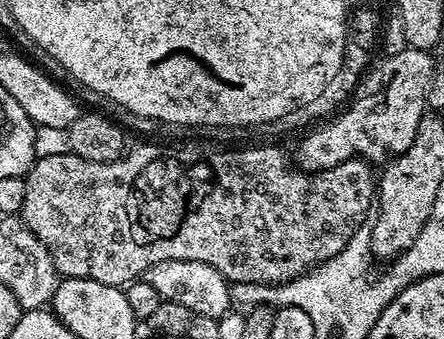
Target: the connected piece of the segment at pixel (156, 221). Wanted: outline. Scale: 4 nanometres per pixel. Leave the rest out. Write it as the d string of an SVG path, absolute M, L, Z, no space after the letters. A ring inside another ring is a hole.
M164 143L148 144L152 145L136 145L133 149L131 146L119 161L110 163L94 163L70 152L37 157L33 161L32 168L24 177L26 199L22 202L18 216L26 228L32 231L46 247L61 278L94 279L98 283L127 287L133 281L143 278L144 272L154 267L154 263L166 263L166 259L190 259L214 267L214 271L218 271L227 281L237 286L282 285L286 281L294 280L295 277L301 277L309 269L315 269L316 266L324 264L344 250L346 243L350 243L357 229L365 224L364 216L367 215L368 208L371 205L373 208L374 205L373 166L363 159L338 163L338 167L330 167L317 173L305 173L290 164L289 154L287 157L276 143L260 143L256 145L257 149L204 149L208 147L180 149L184 147L169 147Z

